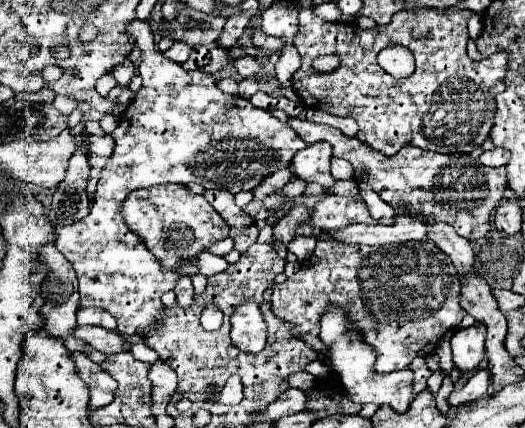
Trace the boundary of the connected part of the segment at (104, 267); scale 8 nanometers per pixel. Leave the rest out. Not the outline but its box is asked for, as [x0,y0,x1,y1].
[56,21,306,335]

